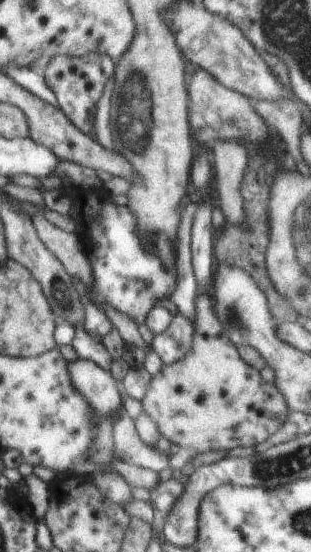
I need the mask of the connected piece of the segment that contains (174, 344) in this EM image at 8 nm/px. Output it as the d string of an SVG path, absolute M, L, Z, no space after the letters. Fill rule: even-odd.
M173 311L168 328L152 336L150 350L161 358L164 365L172 364L184 358L190 350L193 325L180 312Z

